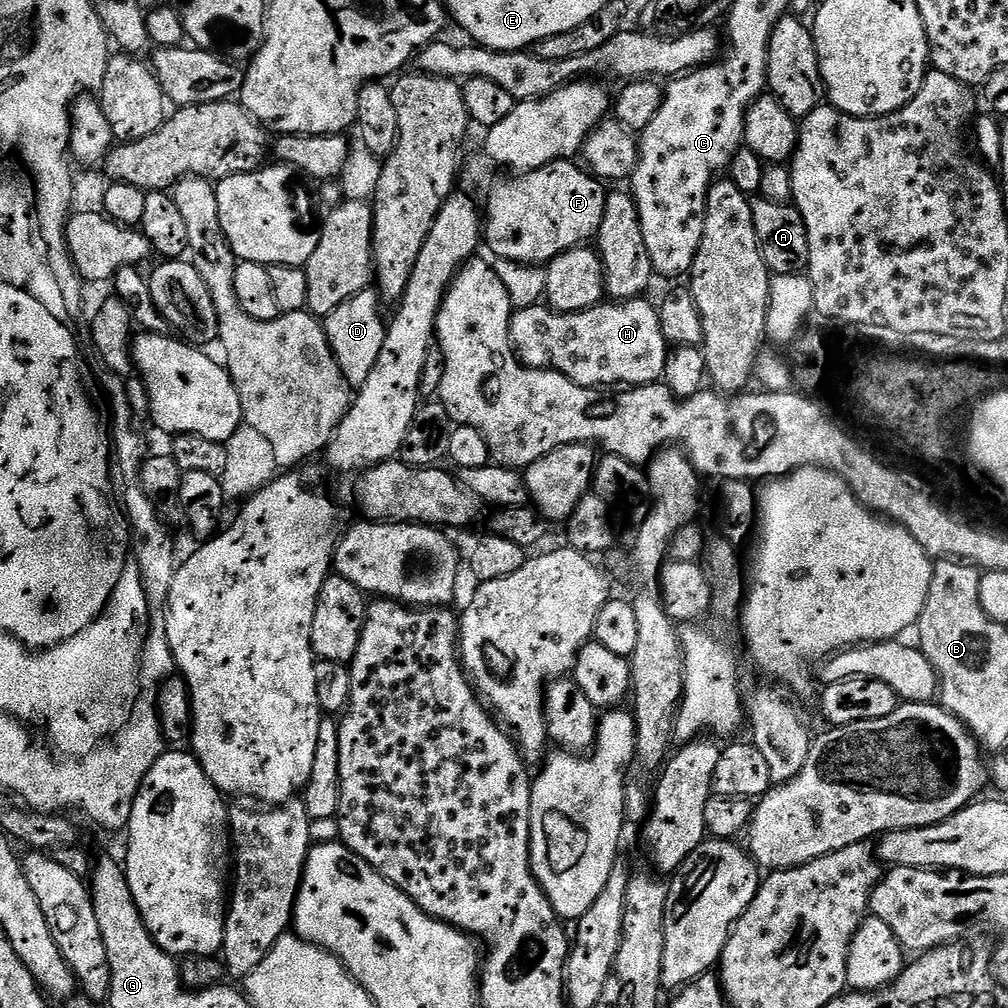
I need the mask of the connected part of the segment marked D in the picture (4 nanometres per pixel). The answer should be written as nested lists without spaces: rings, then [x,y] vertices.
[[[369,286],[364,291],[354,294],[354,298],[346,298],[346,302],[338,306],[338,310],[323,317],[322,323],[328,345],[331,346],[340,372],[349,385],[361,384],[374,366],[374,362],[378,360],[386,331],[386,320],[385,317],[380,317],[380,308],[382,309],[380,294],[375,287]]]

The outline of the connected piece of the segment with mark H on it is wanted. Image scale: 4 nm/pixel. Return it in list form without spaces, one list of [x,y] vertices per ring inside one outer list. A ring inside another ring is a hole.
[[[648,298],[601,302],[581,312],[553,312],[548,306],[521,308],[512,313],[508,338],[511,351],[521,364],[528,368],[551,368],[587,388],[655,384],[663,377],[664,364],[670,355],[669,345],[660,329],[657,305],[651,304]]]

